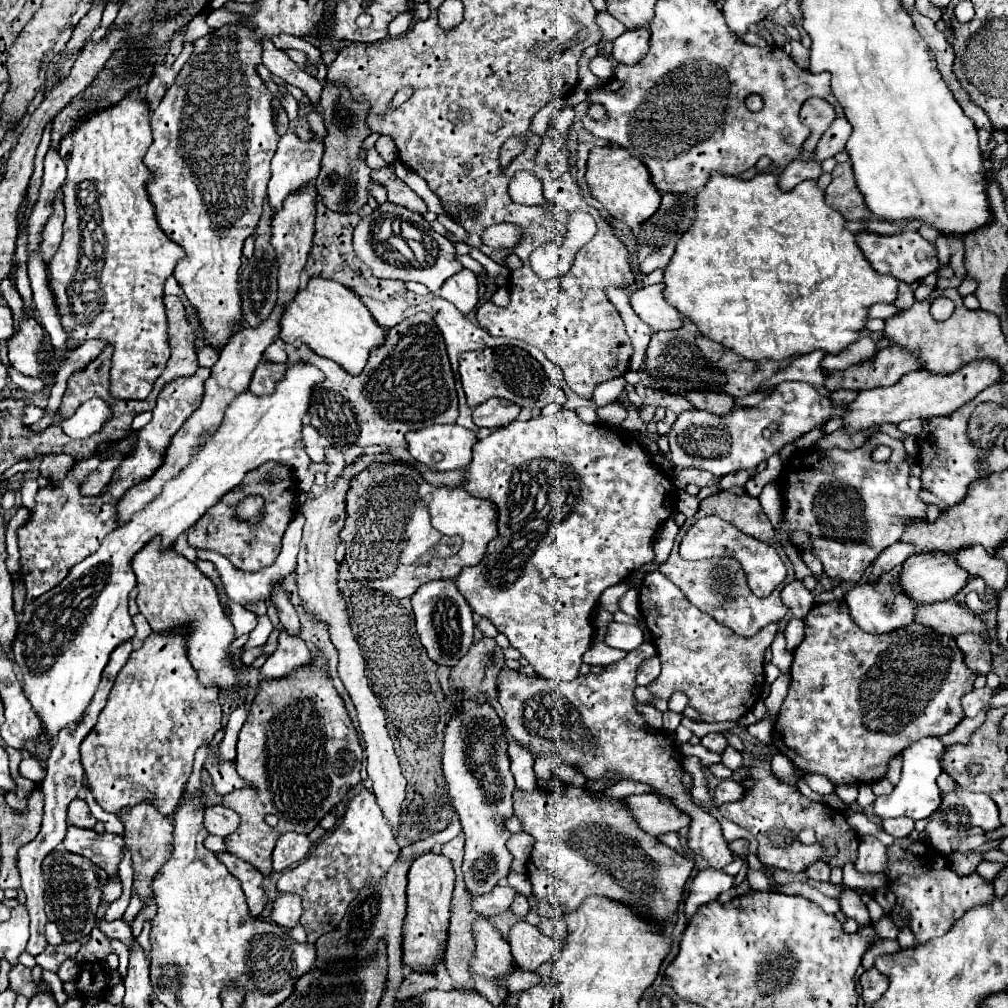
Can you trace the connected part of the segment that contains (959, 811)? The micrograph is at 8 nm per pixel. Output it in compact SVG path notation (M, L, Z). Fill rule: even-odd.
M956 786L952 792L942 794L942 806L928 818L928 826L926 826L926 834L930 838L930 844L940 852L948 856L948 844L952 844L954 838L960 838L964 834L964 830L970 830L972 826L980 826L984 832L996 830L1000 828L1000 820L998 820L998 806L994 804L994 800L988 794L982 792L970 792L962 786Z

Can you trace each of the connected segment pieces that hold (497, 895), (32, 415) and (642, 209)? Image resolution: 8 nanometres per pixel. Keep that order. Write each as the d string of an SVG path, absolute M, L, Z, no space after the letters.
M494 886L494 890L490 890L490 894L480 894L478 898L472 898L472 910L476 910L478 914L484 914L484 916L504 912L510 908L514 894L516 894L516 890L510 886Z
M28 404L24 410L23 424L26 426L32 426L34 422L38 422L40 418L44 418L45 410L40 409L32 404Z
M602 146L594 148L588 158L588 170L586 170L586 182L592 192L592 196L604 204L604 208L618 220L622 220L626 226L634 228L648 220L660 206L660 192L650 182L648 168L634 158L626 148L620 146Z

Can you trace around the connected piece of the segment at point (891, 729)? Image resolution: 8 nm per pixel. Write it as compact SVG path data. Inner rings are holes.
M844 600L814 605L804 618L804 626L806 634L794 650L790 668L790 690L772 730L776 750L786 754L796 768L824 774L834 786L874 784L886 778L890 760L902 754L906 746L924 736L948 734L962 722L964 710L960 700L974 688L976 674L964 666L956 644L930 644L930 630L918 622L890 634L862 632L850 620Z

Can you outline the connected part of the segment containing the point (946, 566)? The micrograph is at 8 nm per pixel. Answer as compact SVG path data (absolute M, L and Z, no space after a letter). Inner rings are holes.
M922 552L922 554L912 554L904 564L902 564L902 574L900 574L900 582L904 592L922 604L932 604L932 602L944 602L954 598L968 582L970 574L966 574L966 570L962 570L962 566L958 566L958 562L954 562L954 556L946 554L946 552Z

